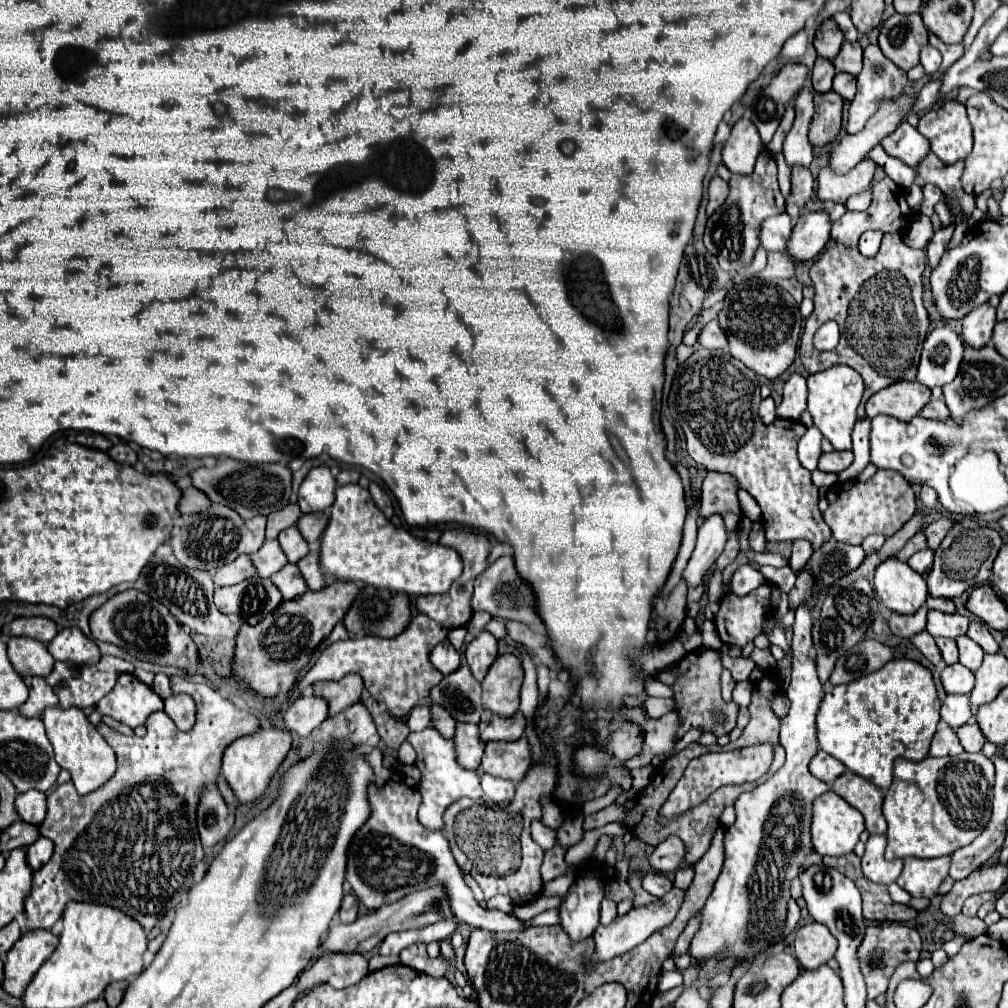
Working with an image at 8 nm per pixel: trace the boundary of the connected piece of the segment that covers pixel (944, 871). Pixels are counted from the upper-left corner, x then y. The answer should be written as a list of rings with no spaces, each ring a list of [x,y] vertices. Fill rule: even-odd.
[[[950,855],[938,859],[904,859],[902,875],[896,883],[906,889],[912,897],[928,897],[932,899],[940,887],[940,883],[948,877]]]

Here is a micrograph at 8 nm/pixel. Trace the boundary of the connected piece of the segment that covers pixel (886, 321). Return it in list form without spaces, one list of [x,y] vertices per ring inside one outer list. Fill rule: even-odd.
[[[886,233],[882,245],[874,257],[864,257],[856,247],[832,243],[810,267],[810,279],[814,283],[814,311],[804,323],[800,339],[800,359],[810,373],[840,365],[840,347],[834,351],[818,351],[812,345],[812,337],[826,321],[836,321],[842,329],[848,329],[850,337],[850,367],[864,379],[866,391],[862,403],[866,403],[878,389],[884,389],[898,381],[912,381],[920,361],[922,343],[928,335],[928,313],[922,305],[922,273],[926,267],[926,253],[922,249],[910,249],[902,241],[900,233]]]

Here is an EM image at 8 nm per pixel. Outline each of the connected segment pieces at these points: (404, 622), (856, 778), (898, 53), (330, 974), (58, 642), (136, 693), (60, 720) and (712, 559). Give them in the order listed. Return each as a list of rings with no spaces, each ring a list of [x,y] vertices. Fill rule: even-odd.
[[[364,585],[364,587],[360,587],[354,603],[350,605],[350,611],[344,617],[344,625],[346,625],[348,631],[354,631],[354,633],[366,631],[368,635],[396,637],[408,627],[410,617],[412,617],[410,599],[408,599],[406,593],[396,593],[396,591],[390,591],[390,589],[378,589],[378,587]]]
[[[844,771],[830,785],[830,789],[864,815],[866,829],[870,833],[878,833],[878,835],[886,833],[886,821],[882,815],[884,795],[876,785],[872,785],[870,781],[862,779],[860,775],[856,775],[852,771]]]
[[[894,13],[888,17],[878,35],[882,53],[894,61],[902,71],[912,69],[920,63],[920,49],[928,43],[928,29],[918,13],[902,15]]]
[[[324,955],[310,969],[298,977],[298,993],[312,989],[312,985],[330,983],[336,989],[356,985],[362,977],[368,975],[368,961],[364,955]]]
[[[78,627],[62,629],[48,643],[48,651],[56,661],[66,661],[74,665],[94,665],[102,657],[98,645],[88,639]]]
[[[122,673],[116,689],[110,691],[110,695],[106,695],[106,699],[102,699],[96,709],[98,713],[116,719],[122,725],[136,729],[140,725],[146,725],[150,713],[160,711],[162,707],[162,699],[148,685],[130,673]]]
[[[48,707],[42,715],[44,725],[46,725],[46,735],[54,747],[56,763],[70,771],[72,783],[80,795],[88,795],[96,789],[100,789],[116,771],[116,759],[112,747],[106,743],[106,739],[98,733],[96,727],[90,725],[88,717],[70,707],[70,709],[60,709],[60,707]]]
[[[712,515],[712,519],[700,525],[696,549],[692,551],[692,557],[686,569],[682,571],[682,579],[686,581],[688,589],[698,587],[704,581],[704,577],[712,571],[724,545],[726,545],[726,529],[722,527],[722,519],[718,519],[718,515]]]

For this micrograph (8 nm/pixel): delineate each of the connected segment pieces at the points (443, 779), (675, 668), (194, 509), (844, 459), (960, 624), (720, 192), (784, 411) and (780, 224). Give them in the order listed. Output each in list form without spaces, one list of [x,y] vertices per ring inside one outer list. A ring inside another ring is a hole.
[[[432,725],[426,727],[420,733],[412,733],[408,737],[410,745],[416,749],[418,757],[416,757],[416,767],[420,769],[420,795],[422,795],[422,805],[418,811],[418,819],[420,823],[430,829],[430,831],[444,831],[444,811],[448,805],[452,805],[454,801],[462,799],[462,797],[470,797],[470,799],[478,799],[482,797],[482,787],[480,787],[480,777],[476,775],[476,771],[468,771],[462,769],[456,761],[456,749],[454,749],[454,741],[444,739]]]
[[[696,649],[688,655],[684,655],[678,663],[670,665],[668,669],[654,675],[656,681],[662,681],[672,689],[674,699],[674,711],[680,717],[680,729],[676,731],[676,741],[682,739],[690,729],[702,729],[712,731],[716,737],[722,737],[730,733],[736,727],[738,717],[738,705],[736,703],[724,703],[720,697],[720,673],[722,673],[722,661],[720,655],[714,649]],[[722,711],[726,715],[726,723],[716,723],[716,713]]]
[[[196,487],[182,489],[182,497],[180,497],[180,503],[178,503],[180,513],[198,513],[206,507],[210,507],[210,501]]]
[[[851,450],[822,453],[822,457],[818,461],[818,469],[828,471],[828,473],[840,473],[846,467],[850,467],[853,459],[854,455]]]
[[[928,611],[928,627],[926,631],[932,637],[950,637],[956,639],[960,635],[966,635],[968,631],[968,617],[952,613],[940,613],[940,611]]]
[[[714,175],[710,185],[708,185],[708,207],[706,207],[706,213],[712,215],[726,201],[726,195],[728,195],[728,183],[722,181],[718,175]]]
[[[792,373],[784,385],[782,403],[776,409],[776,415],[780,419],[792,419],[792,421],[800,419],[802,411],[806,411],[806,395],[808,395],[806,379],[800,373]]]
[[[788,213],[770,217],[760,225],[760,245],[766,251],[786,253],[786,239],[790,237],[790,231],[792,231],[792,221]]]

